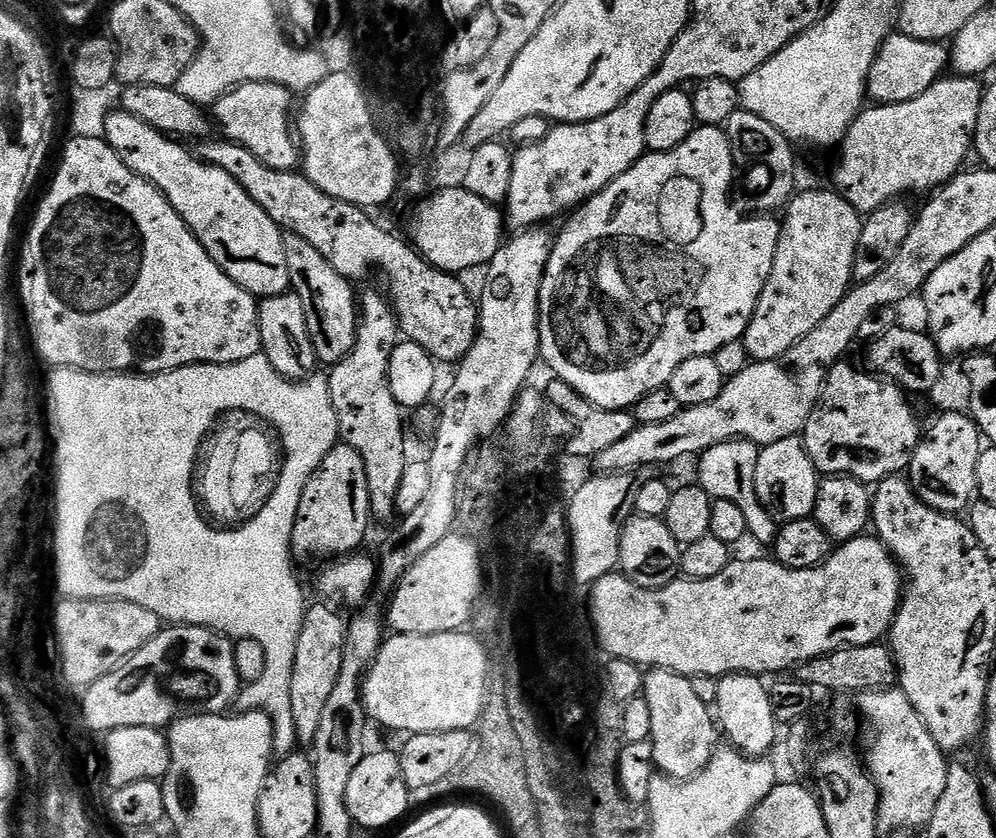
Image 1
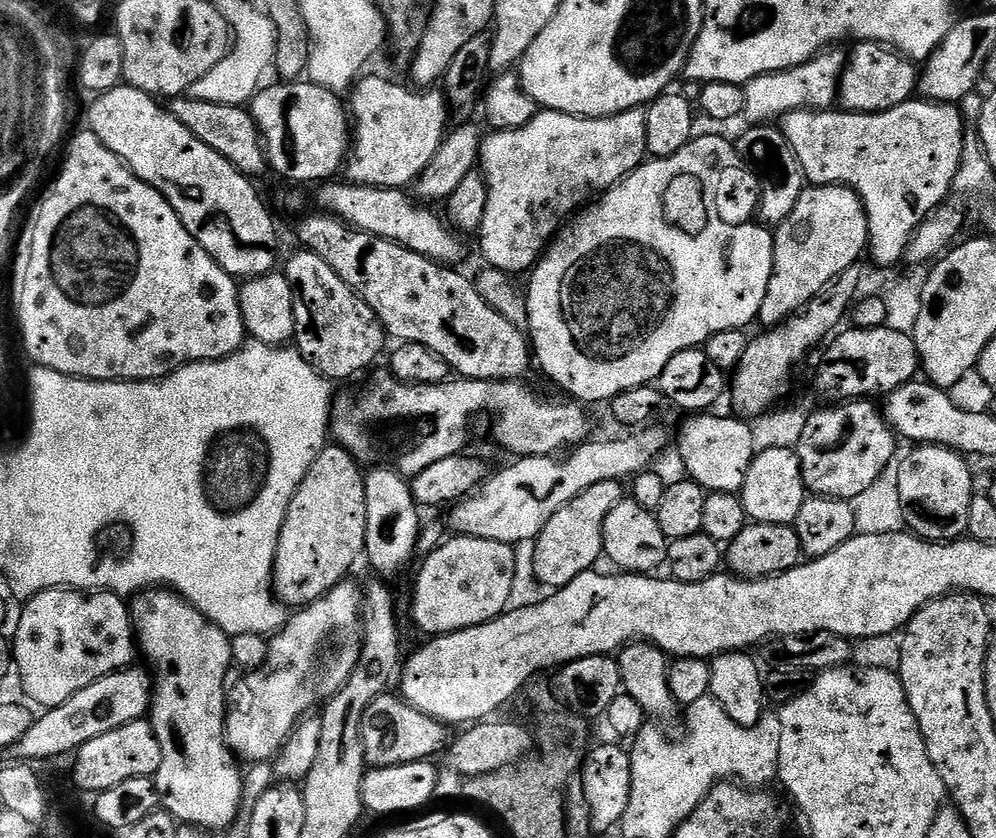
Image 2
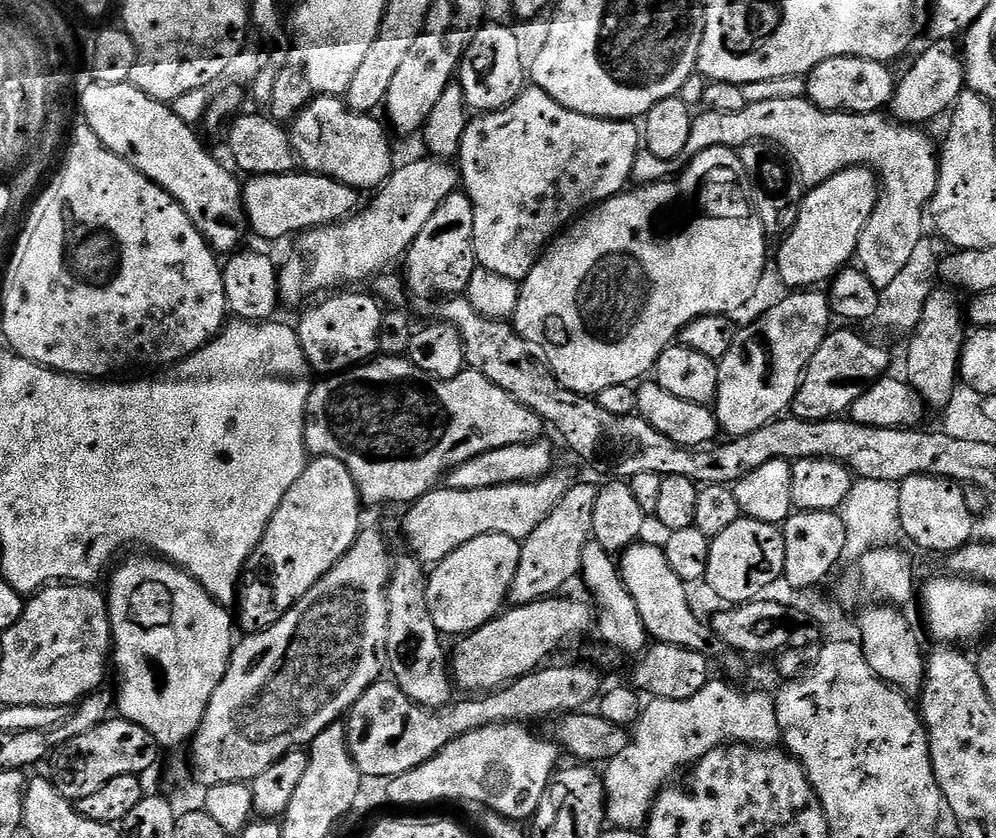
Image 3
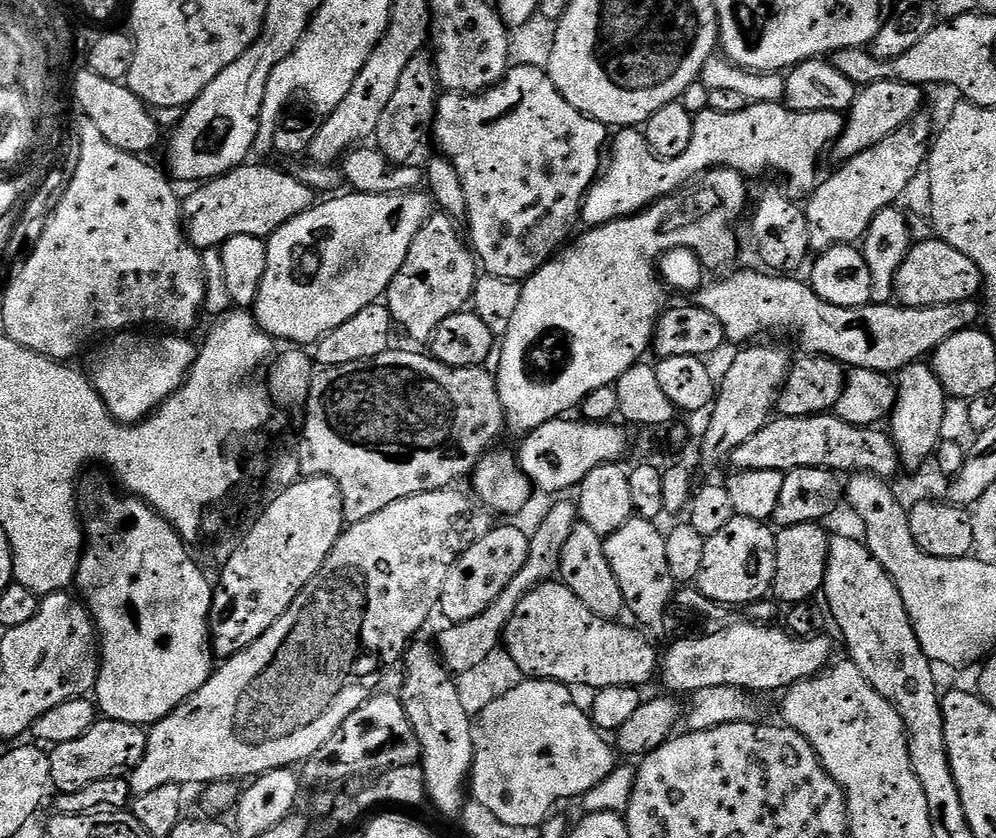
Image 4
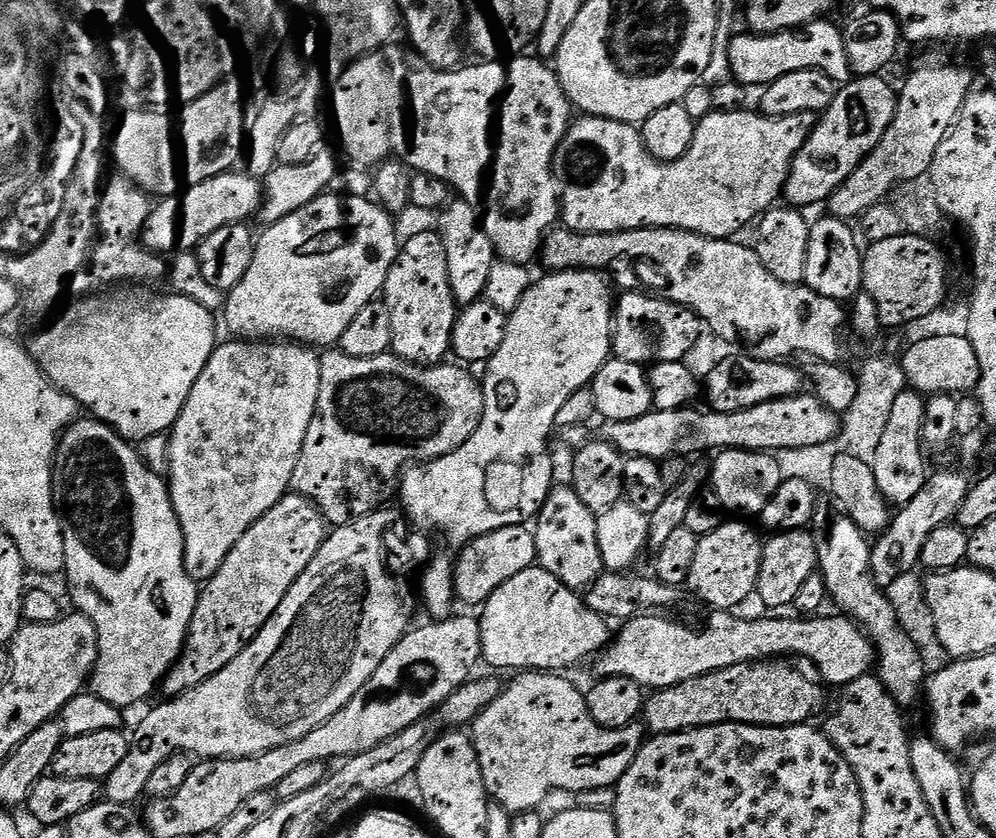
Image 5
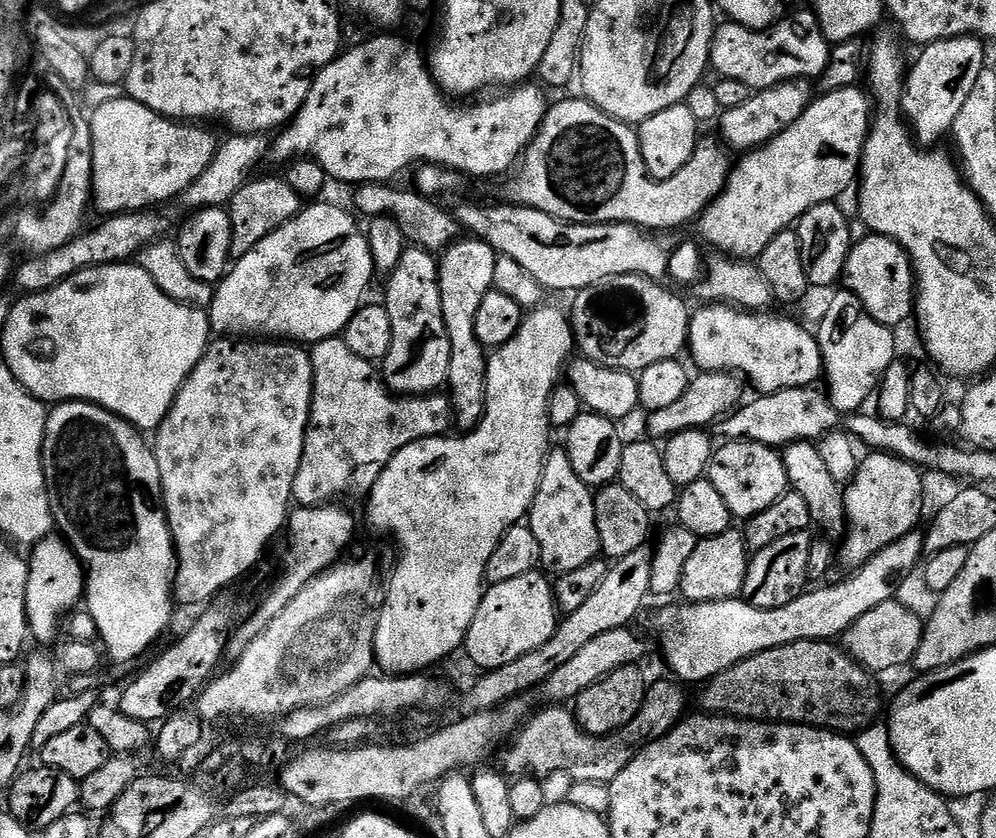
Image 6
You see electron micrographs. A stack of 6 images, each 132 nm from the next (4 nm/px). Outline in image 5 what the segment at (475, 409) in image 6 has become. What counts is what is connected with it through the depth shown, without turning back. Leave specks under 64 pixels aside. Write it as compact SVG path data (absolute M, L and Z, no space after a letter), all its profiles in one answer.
M453 199L452 203L439 213L438 219L442 246L446 246L446 274L450 278L450 290L457 305L473 304L485 295L491 267L498 261L494 246L480 222L478 209L469 200Z

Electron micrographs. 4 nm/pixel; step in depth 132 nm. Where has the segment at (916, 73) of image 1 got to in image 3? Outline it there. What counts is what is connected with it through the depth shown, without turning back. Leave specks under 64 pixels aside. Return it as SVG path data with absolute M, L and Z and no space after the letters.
M826 58L826 62L818 62L807 75L806 98L827 112L880 112L891 105L892 95L896 93L897 77L888 68L891 67L885 61L870 58Z

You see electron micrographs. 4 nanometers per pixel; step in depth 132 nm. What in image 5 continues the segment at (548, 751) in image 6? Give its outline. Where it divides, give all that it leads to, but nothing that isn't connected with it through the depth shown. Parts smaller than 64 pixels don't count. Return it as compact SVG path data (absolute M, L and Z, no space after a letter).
M529 671L527 674L520 674L512 685L505 687L498 698L494 698L494 702L490 702L490 706L486 706L486 710L480 712L474 722L474 743L476 745L476 753L478 754L478 762L482 766L482 778L484 785L488 791L489 797L495 803L501 804L505 810L513 814L522 812L531 812L539 809L540 803L547 798L548 792L569 792L575 794L577 792L585 792L586 790L598 790L599 788L610 788L620 781L622 774L626 774L626 770L630 770L630 762L634 762L634 758L638 758L638 750L644 745L646 739L646 729L643 723L637 722L628 724L625 728L603 728L598 726L598 722L594 722L594 718L588 709L588 697L583 691L579 692L564 674L549 674L547 672Z

